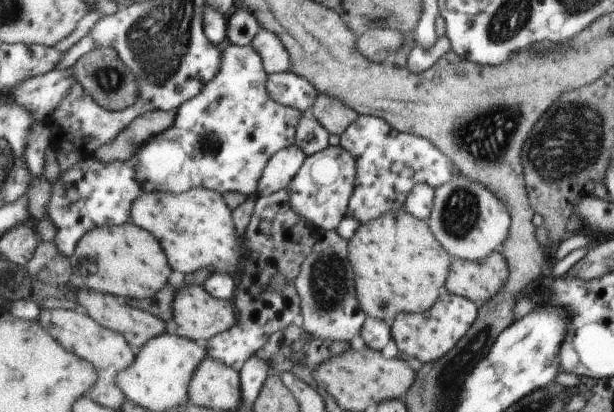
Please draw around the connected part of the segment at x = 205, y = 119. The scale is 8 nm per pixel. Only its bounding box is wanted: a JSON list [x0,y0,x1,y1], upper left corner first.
[48,43,304,258]

